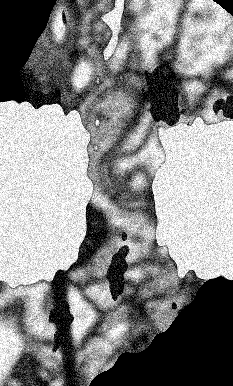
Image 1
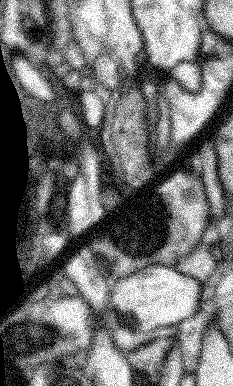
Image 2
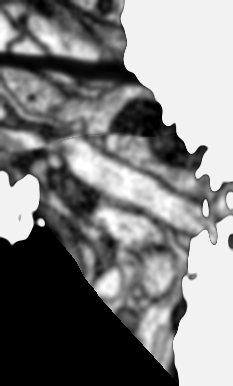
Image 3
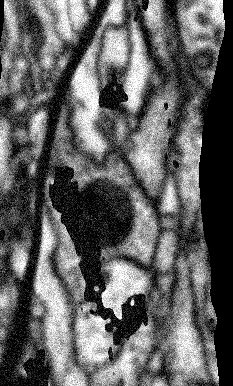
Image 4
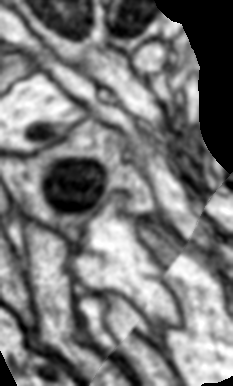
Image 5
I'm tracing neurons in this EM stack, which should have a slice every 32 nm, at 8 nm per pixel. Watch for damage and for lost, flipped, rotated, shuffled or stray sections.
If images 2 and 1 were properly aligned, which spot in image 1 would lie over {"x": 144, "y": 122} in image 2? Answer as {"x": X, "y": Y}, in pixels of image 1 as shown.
{"x": 122, "y": 123}

